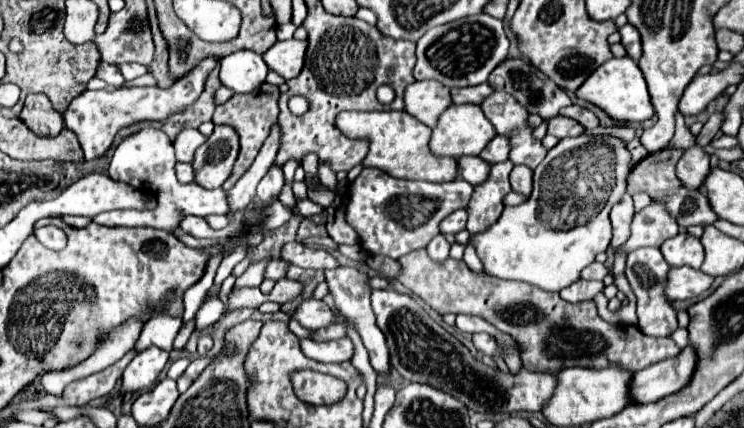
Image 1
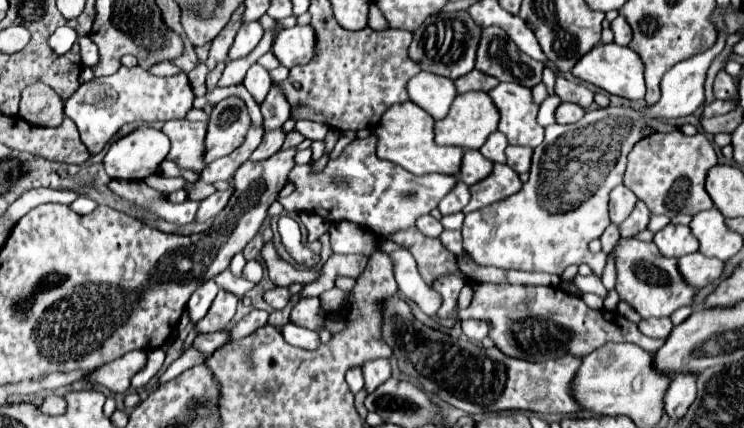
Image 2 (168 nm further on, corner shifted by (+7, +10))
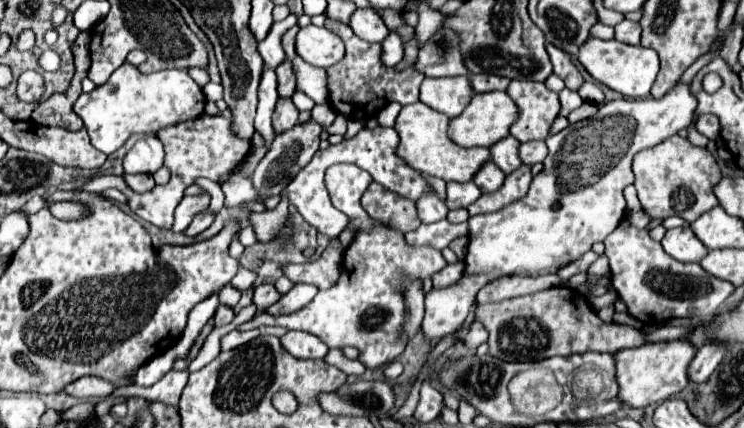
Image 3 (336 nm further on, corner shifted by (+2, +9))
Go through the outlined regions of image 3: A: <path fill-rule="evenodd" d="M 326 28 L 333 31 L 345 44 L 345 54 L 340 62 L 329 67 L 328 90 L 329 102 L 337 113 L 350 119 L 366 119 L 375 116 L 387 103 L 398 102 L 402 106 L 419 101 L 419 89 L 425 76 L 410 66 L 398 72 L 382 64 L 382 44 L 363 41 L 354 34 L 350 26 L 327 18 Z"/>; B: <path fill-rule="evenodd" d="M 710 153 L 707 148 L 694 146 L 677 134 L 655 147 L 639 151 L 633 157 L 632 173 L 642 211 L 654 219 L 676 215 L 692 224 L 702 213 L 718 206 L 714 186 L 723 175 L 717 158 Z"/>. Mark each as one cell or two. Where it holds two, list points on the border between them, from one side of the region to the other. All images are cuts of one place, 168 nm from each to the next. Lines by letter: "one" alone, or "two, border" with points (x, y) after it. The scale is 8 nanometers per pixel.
A: one
B: one

